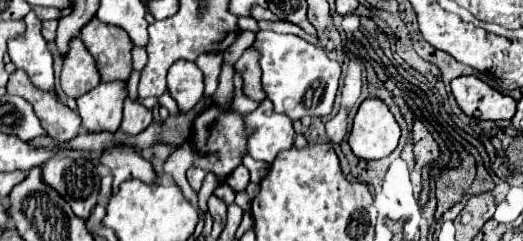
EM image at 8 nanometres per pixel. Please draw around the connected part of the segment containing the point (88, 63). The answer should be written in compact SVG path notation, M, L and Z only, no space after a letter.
M75 36L69 42L69 50L63 60L59 88L71 98L79 98L85 92L93 90L97 84L101 84L101 74L97 72L93 56L89 56L89 50L81 38Z

